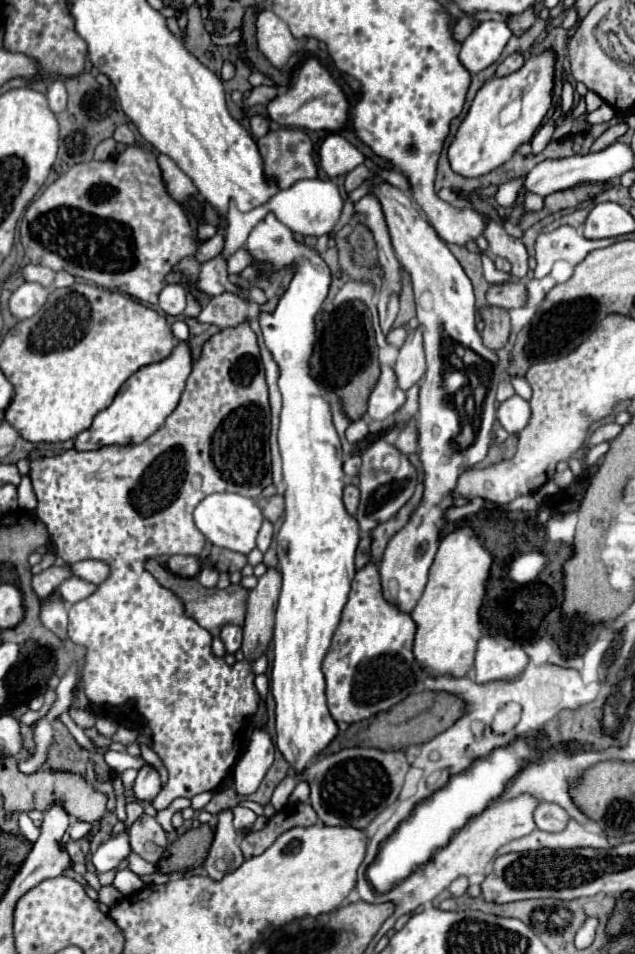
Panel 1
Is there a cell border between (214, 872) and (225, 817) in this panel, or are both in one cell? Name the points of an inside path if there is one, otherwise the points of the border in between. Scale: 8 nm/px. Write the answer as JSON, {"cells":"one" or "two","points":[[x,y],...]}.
{"cells":"one","points":[[211,869]]}

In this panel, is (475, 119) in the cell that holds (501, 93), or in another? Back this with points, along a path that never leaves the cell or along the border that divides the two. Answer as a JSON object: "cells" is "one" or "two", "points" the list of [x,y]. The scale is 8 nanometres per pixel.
{"cells":"one","points":[[483,119]]}

